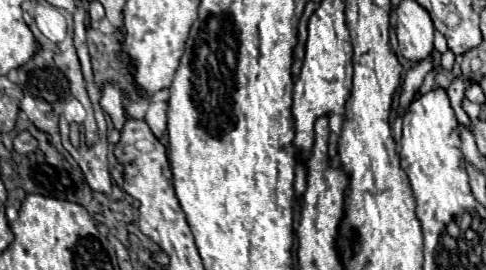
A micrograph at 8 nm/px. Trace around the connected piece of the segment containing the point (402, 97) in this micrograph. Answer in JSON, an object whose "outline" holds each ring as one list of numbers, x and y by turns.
{"outline":[[429,57,429,59,423,59,419,65,415,65,415,67,411,67,411,69,407,71,405,81,403,81,403,85,401,85,401,93,399,93,397,117,399,117,399,115,405,111,405,107,411,103,415,91,421,87,425,75,427,75,431,69,433,69,433,61,431,61,431,57]]}

